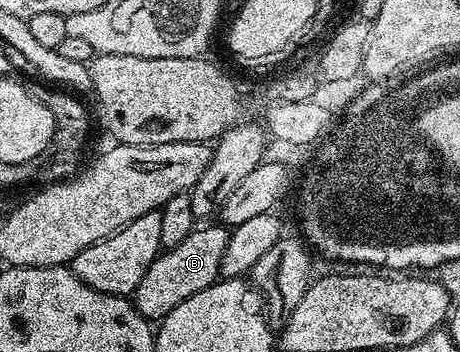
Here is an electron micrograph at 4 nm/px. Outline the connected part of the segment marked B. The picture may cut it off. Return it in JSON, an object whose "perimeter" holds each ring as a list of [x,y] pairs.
{"perimeter":[[[207,223],[204,229],[195,227],[187,238],[182,239],[172,249],[160,252],[153,263],[145,271],[141,283],[137,283],[133,294],[135,310],[148,319],[161,319],[177,303],[189,299],[189,295],[197,295],[205,287],[214,285],[220,280],[219,268],[225,255],[225,247],[229,236],[228,230],[219,223]]]}

